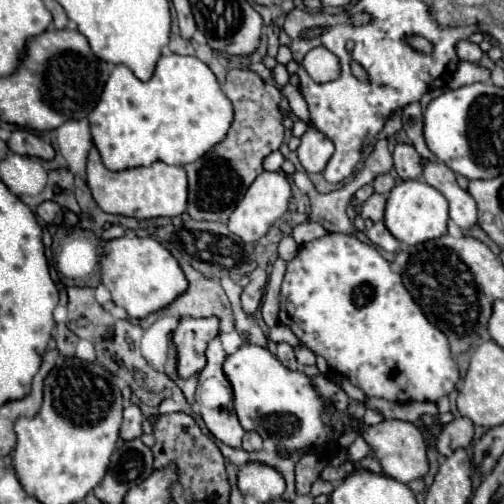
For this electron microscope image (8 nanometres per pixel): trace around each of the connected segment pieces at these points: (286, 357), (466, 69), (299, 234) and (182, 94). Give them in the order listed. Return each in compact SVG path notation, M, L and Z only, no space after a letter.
M278 344L278 350L276 350L276 358L290 370L298 370L298 364L296 364L296 356L294 356L294 350L290 344Z
M460 62L454 78L450 80L450 88L460 88L472 82L484 82L486 78L490 78L490 70L482 64L474 64L474 62Z
M306 220L298 226L294 226L292 230L292 236L298 244L306 244L310 240L316 240L316 238L322 238L326 234L326 230L318 224L318 222L312 222L312 220Z
M166 54L166 56L160 56L156 70L148 82L138 82L138 78L132 74L130 68L126 68L124 64L118 64L112 70L108 82L104 84L100 102L88 114L88 120L90 120L94 146L98 148L102 162L108 170L118 172L118 170L128 170L136 166L150 166L156 160L184 166L204 156L212 146L216 146L216 142L224 138L232 122L232 102L220 90L216 76L208 66L204 66L204 62L192 56Z

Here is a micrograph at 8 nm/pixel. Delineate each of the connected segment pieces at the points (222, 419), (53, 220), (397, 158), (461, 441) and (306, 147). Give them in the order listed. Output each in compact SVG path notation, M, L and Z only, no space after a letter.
M214 338L208 348L206 348L206 366L200 372L200 382L198 382L198 390L196 390L196 402L200 404L200 414L208 426L208 430L212 432L212 436L232 448L240 448L242 446L242 436L244 436L244 428L238 422L236 412L232 410L232 386L226 380L224 372L222 372L222 362L226 358L226 352L220 344L220 338Z
M42 202L38 208L36 208L36 212L38 212L38 216L42 218L42 220L46 220L48 224L62 224L62 214L64 214L64 210L56 204L56 202Z
M398 144L392 152L392 158L394 158L394 170L402 180L412 180L422 174L420 166L422 158L412 144Z
M456 418L442 428L436 448L444 456L450 456L456 448L466 448L472 442L472 436L474 436L472 420L470 418Z
M308 126L308 130L300 140L302 140L298 146L300 164L306 168L306 172L322 172L326 162L334 154L332 140L314 126Z

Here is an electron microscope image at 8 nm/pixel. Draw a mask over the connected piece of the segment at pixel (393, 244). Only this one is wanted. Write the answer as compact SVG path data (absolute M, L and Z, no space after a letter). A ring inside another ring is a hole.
M374 222L372 228L366 230L366 236L370 238L370 242L374 246L380 246L386 252L396 252L398 246L400 246L400 242L388 232L388 228L384 226L384 222Z

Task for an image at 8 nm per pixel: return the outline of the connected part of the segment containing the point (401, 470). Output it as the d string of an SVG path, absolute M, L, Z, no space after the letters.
M382 420L376 426L370 426L364 434L366 444L370 446L374 458L382 464L384 474L408 484L410 480L422 478L428 472L428 460L426 460L426 444L422 432L404 420Z

